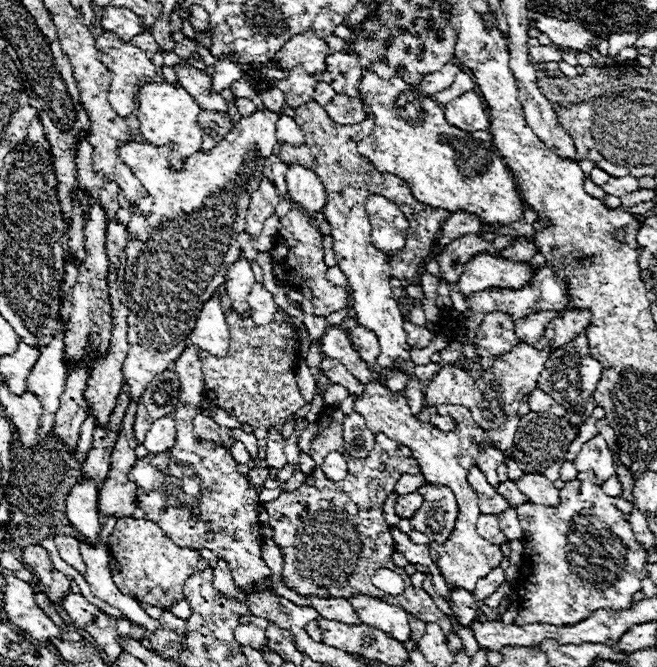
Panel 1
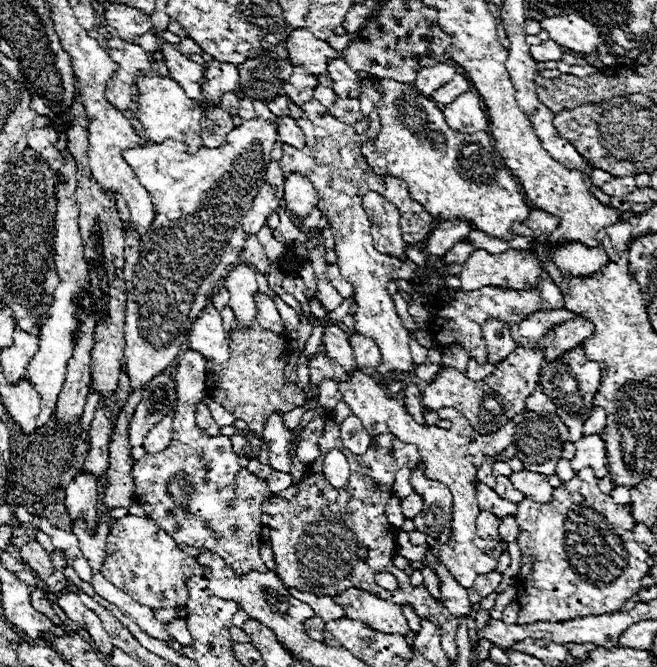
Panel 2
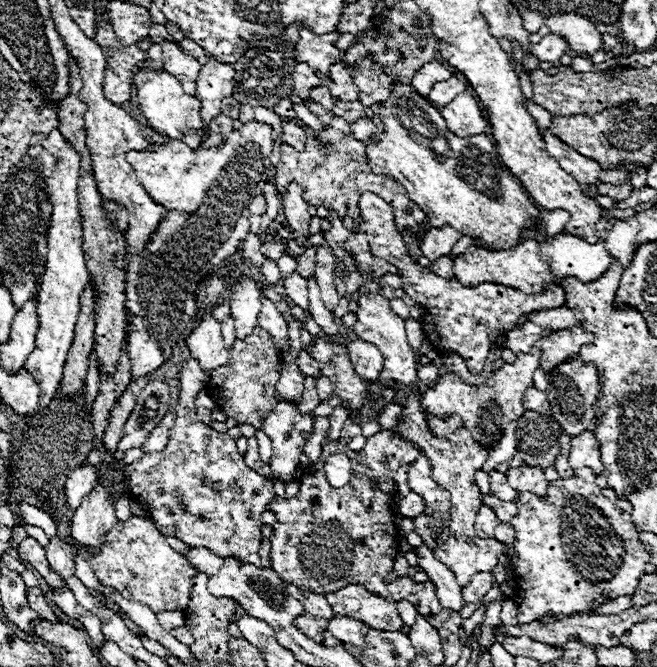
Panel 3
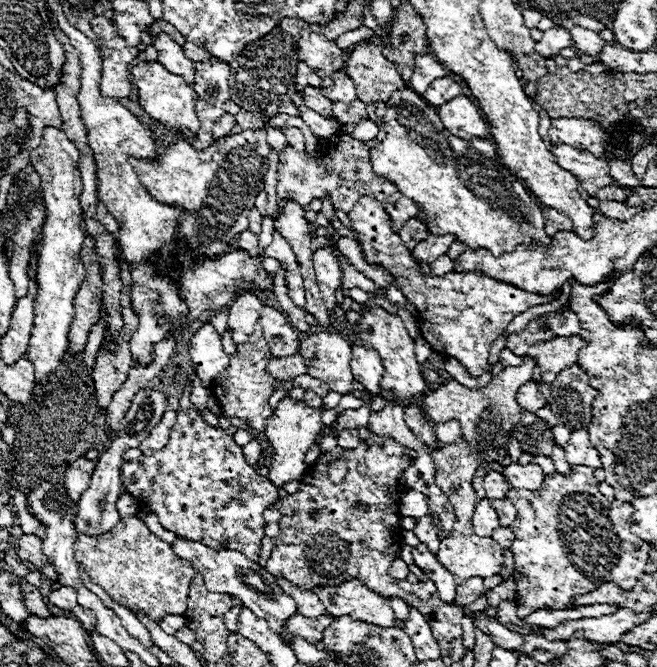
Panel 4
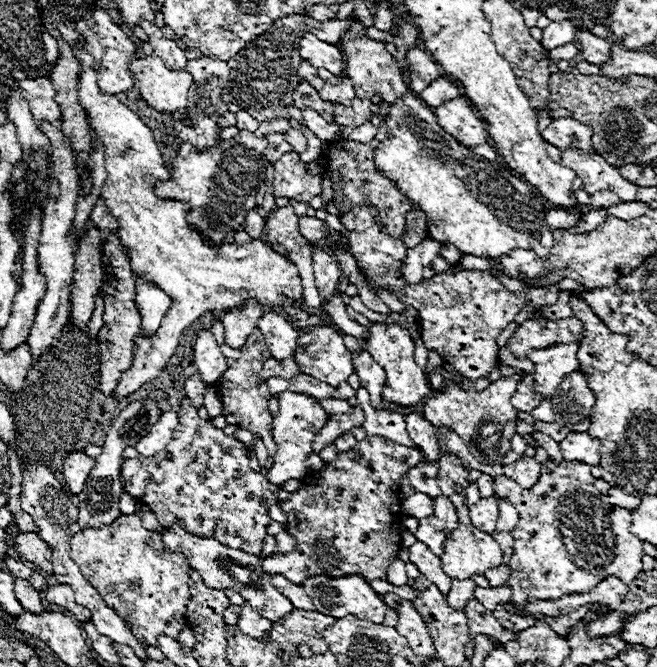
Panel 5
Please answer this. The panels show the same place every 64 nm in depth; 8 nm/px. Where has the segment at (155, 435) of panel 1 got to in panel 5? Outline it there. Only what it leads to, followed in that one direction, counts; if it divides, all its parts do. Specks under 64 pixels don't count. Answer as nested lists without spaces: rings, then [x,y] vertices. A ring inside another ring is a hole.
[[[164,412],[160,416],[160,420],[152,426],[148,436],[144,436],[144,440],[140,440],[136,444],[136,450],[142,456],[154,456],[156,452],[164,450],[168,446],[168,442],[172,440],[172,432],[176,430],[176,424],[178,424],[178,414],[176,412]]]

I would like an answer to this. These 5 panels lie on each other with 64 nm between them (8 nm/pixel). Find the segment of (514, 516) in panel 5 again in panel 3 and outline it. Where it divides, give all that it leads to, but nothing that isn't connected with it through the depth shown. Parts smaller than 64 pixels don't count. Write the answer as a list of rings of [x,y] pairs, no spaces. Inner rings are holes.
[[[482,494],[480,496],[480,502],[486,504],[488,508],[492,508],[496,512],[496,516],[500,516],[502,522],[510,522],[516,516],[516,504],[514,502],[500,500],[500,498],[492,496],[492,494]]]

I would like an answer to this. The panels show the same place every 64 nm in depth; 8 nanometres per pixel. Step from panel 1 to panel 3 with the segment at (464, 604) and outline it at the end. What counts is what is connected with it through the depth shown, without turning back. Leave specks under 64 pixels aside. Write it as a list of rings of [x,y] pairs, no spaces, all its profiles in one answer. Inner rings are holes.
[[[422,544],[418,546],[418,566],[424,568],[424,572],[430,576],[430,580],[436,584],[436,594],[440,604],[444,604],[444,608],[460,612],[464,608],[464,598],[462,598],[462,588],[456,584],[454,574],[440,562],[434,558],[432,550]]]

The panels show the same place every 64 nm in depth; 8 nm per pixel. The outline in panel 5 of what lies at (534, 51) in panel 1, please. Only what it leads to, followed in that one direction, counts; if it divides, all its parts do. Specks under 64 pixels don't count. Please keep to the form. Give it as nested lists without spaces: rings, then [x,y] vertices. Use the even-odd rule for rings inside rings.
[[[562,20],[562,22],[550,22],[550,26],[546,26],[542,30],[542,48],[544,50],[552,50],[552,48],[558,48],[558,46],[564,46],[564,44],[570,44],[574,42],[574,36],[576,36],[576,26],[570,22],[570,20]]]

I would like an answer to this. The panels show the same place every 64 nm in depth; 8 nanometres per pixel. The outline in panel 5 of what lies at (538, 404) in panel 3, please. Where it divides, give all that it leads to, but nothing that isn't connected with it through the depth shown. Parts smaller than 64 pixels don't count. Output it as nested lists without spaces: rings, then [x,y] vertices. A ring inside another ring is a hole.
[[[524,374],[524,380],[520,382],[520,388],[512,396],[512,404],[522,412],[532,412],[542,402],[542,396],[534,390],[534,378],[532,374]]]

